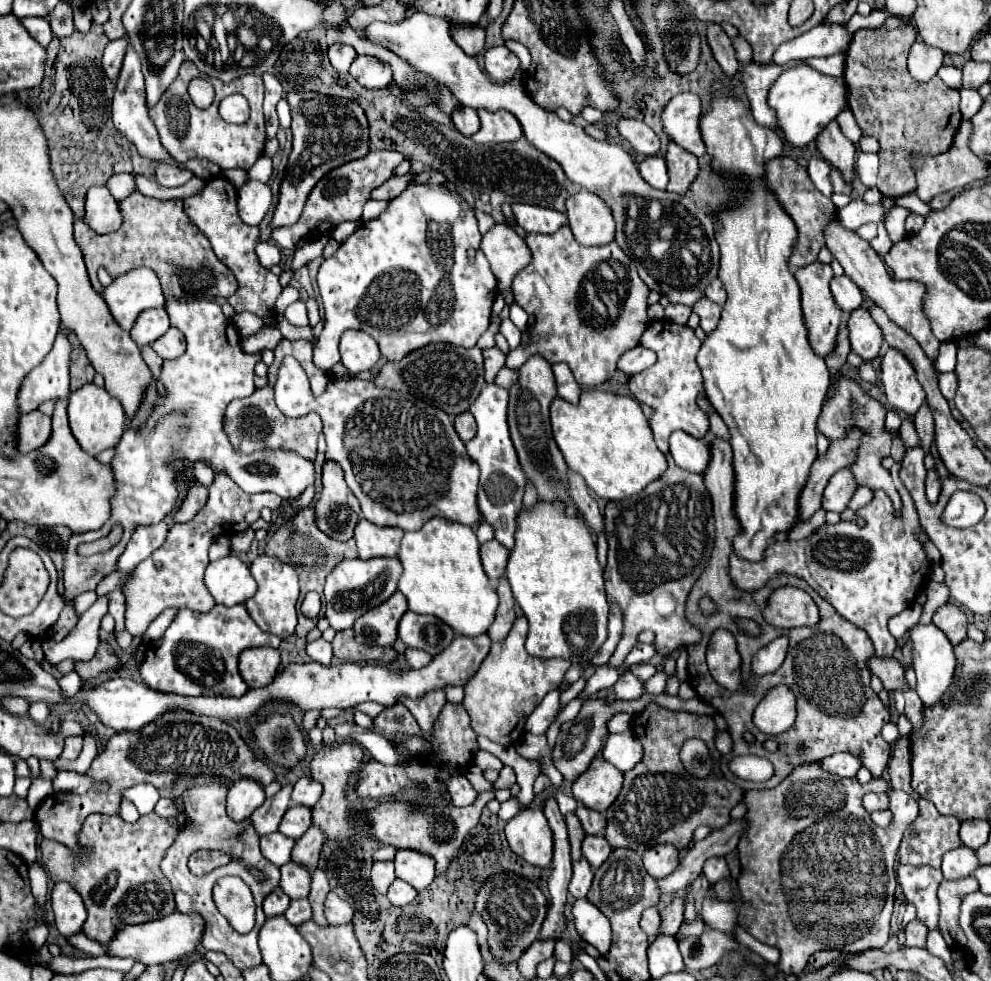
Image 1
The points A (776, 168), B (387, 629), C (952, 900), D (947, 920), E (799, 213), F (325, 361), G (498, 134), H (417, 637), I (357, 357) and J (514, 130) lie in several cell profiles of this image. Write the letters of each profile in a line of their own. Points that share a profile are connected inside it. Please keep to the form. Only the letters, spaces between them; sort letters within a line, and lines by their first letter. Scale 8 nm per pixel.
A E
B
C D
F
G J
H
I

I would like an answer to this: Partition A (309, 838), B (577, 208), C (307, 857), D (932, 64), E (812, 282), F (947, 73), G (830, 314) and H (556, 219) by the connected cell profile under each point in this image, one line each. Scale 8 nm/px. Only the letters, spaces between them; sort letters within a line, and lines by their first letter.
A C
B
D
E G
F
H

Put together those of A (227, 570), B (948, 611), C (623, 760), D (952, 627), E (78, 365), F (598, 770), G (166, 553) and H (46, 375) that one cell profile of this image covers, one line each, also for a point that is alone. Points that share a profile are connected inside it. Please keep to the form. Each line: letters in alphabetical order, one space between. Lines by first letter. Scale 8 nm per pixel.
A
B D
C
E
F
G
H

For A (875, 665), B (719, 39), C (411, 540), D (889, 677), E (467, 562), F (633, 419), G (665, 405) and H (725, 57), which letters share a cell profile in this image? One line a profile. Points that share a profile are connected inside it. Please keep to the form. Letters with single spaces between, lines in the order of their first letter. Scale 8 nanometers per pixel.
A D
B H
C E
F
G

